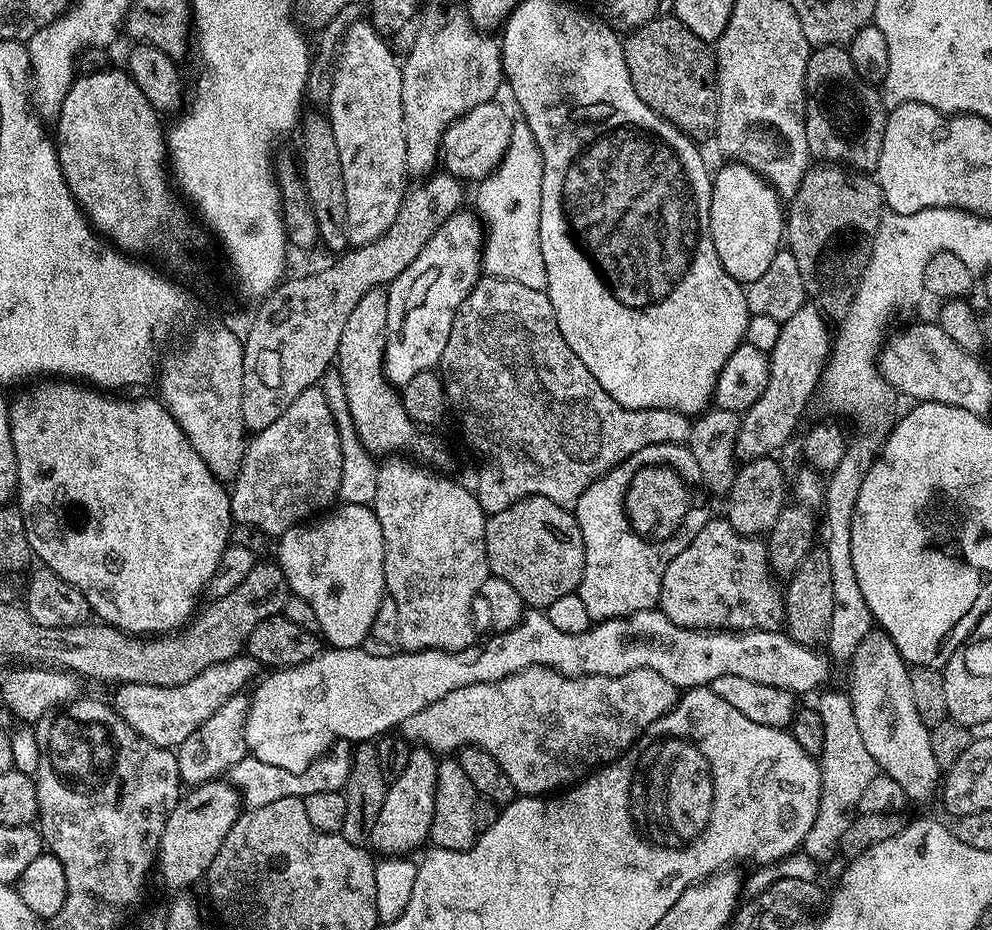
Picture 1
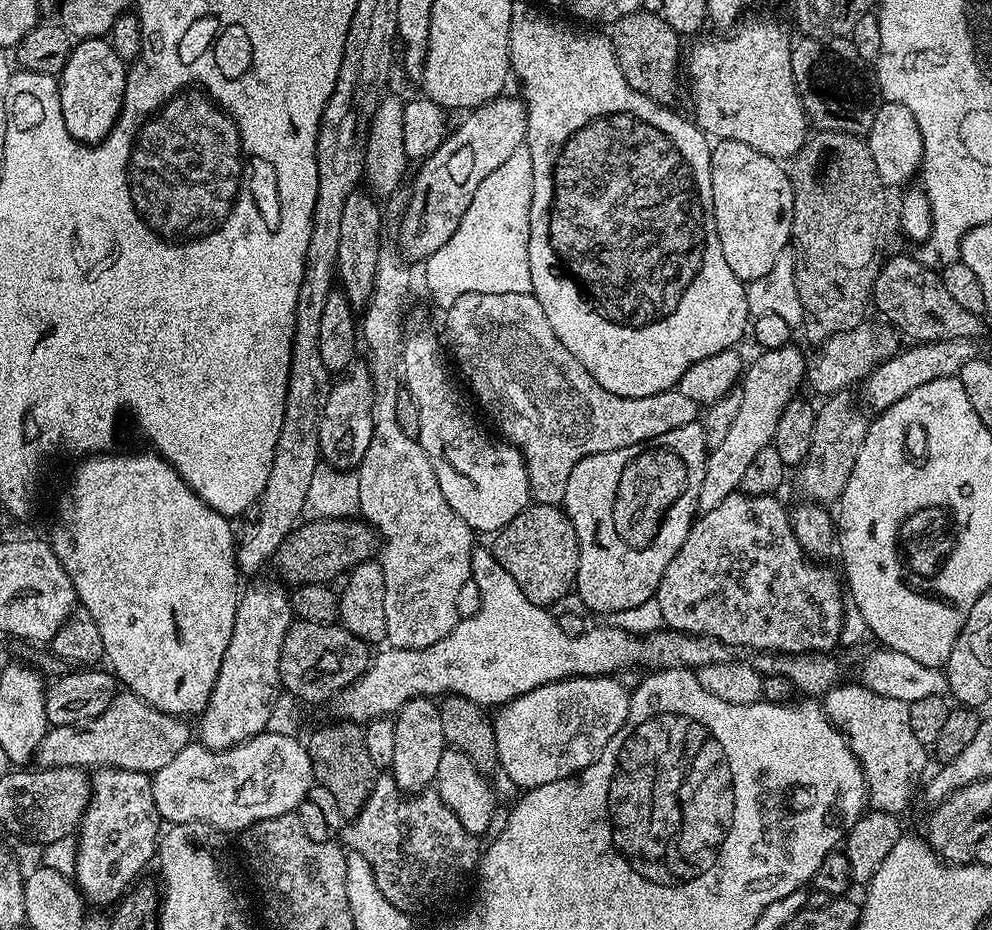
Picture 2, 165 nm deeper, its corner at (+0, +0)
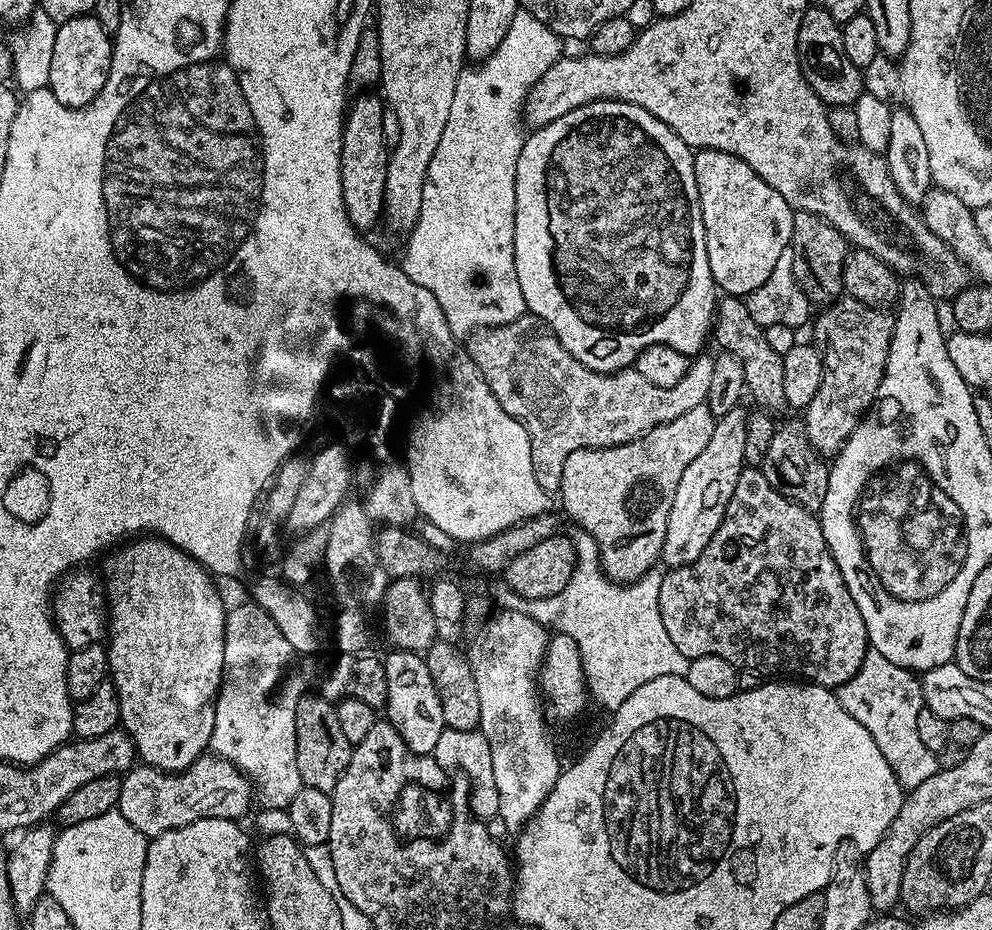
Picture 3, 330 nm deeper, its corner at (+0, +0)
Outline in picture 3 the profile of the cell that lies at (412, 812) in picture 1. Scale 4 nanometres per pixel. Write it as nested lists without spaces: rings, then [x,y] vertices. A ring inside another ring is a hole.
[[[389,651],[389,656],[383,657],[388,689],[386,690],[386,716],[387,723],[398,730],[402,742],[414,750],[414,754],[423,756],[432,755],[434,746],[438,746],[438,737],[444,732],[444,719],[442,718],[442,702],[438,698],[438,690],[434,690],[434,678],[430,678],[430,670],[426,666],[423,655],[419,652]]]

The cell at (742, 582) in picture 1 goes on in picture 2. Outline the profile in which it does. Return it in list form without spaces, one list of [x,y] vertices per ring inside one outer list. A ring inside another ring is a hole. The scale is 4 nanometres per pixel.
[[[737,490],[730,493],[726,498],[722,498],[722,502],[718,502],[718,506],[714,506],[714,510],[703,513],[693,523],[691,530],[686,534],[686,542],[682,542],[678,554],[674,554],[674,558],[670,558],[670,566],[666,566],[666,574],[662,578],[654,597],[662,610],[665,625],[671,631],[682,632],[689,636],[703,636],[732,650],[735,650],[735,648],[753,648],[753,653],[756,654],[779,654],[781,656],[828,654],[833,651],[832,647],[837,647],[840,644],[846,603],[846,592],[842,587],[841,577],[837,573],[836,577],[830,569],[824,568],[828,566],[823,563],[810,562],[809,557],[805,556],[802,546],[792,529],[789,509],[787,507],[783,508],[775,500],[776,498],[772,494],[750,496],[743,490]]]

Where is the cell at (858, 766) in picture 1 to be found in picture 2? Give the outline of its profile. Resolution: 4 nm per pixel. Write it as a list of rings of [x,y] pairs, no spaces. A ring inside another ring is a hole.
[[[860,682],[843,684],[824,694],[823,710],[831,723],[844,734],[852,753],[858,758],[868,783],[871,805],[887,812],[896,808],[903,813],[907,809],[914,780],[928,760],[927,747],[918,742],[910,727],[908,705],[900,699],[875,694]]]

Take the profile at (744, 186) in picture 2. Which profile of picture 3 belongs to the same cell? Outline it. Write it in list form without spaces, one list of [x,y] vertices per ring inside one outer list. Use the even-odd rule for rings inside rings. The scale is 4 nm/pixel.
[[[709,148],[697,151],[695,158],[710,274],[721,293],[746,298],[770,278],[782,250],[790,247],[794,209],[742,158]]]

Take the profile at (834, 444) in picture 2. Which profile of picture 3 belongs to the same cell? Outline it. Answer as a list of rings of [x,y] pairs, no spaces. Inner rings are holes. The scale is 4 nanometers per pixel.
[[[850,295],[827,305],[821,312],[824,313],[816,320],[814,344],[820,350],[824,372],[820,375],[818,394],[803,409],[802,423],[816,451],[832,458],[876,400],[886,370],[894,316],[891,311],[863,304]]]

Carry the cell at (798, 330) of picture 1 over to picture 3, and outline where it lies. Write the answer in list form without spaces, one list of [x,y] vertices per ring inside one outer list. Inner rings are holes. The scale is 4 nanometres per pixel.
[[[743,407],[730,410],[730,414],[719,417],[714,426],[714,434],[710,434],[710,442],[706,442],[706,450],[694,458],[682,470],[682,478],[678,482],[678,490],[674,490],[674,506],[670,506],[670,518],[666,521],[666,542],[662,542],[660,560],[665,569],[687,568],[710,546],[710,538],[718,530],[722,518],[726,514],[726,505],[734,494],[734,486],[738,486],[740,473],[746,465],[746,412]]]

